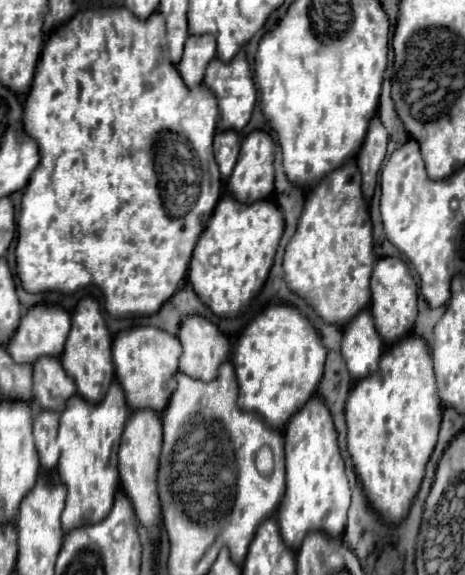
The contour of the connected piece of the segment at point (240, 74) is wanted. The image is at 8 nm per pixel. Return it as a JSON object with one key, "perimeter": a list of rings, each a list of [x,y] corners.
{"perimeter":[[[238,52],[238,56],[234,56],[234,60],[230,64],[222,64],[216,58],[214,64],[210,64],[210,68],[206,70],[204,86],[218,100],[218,130],[234,130],[234,132],[240,132],[248,124],[248,120],[252,116],[254,102],[256,102],[254,78],[252,78],[252,72],[250,72],[246,54],[244,52]]]}

